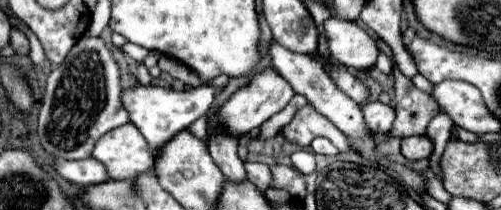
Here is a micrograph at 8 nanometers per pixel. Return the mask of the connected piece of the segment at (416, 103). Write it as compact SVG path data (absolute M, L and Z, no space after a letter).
M377 38L376 42L379 50L389 57L393 66L392 73L395 77L395 91L397 91L397 95L395 95L397 119L389 133L373 133L373 141L377 141L377 145L381 145L393 137L403 139L409 135L425 135L429 121L437 113L441 113L437 109L437 103L433 101L433 97L429 93L423 93L417 87L413 87L413 83L399 71L389 45L380 38Z

